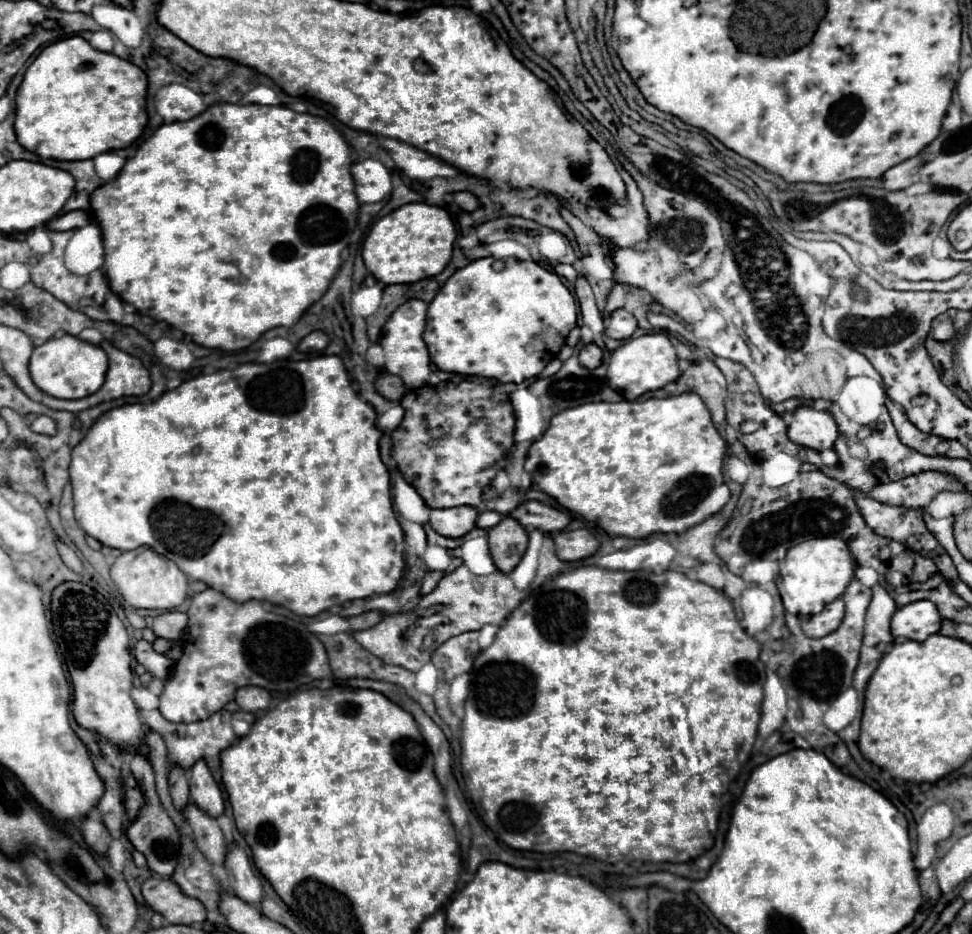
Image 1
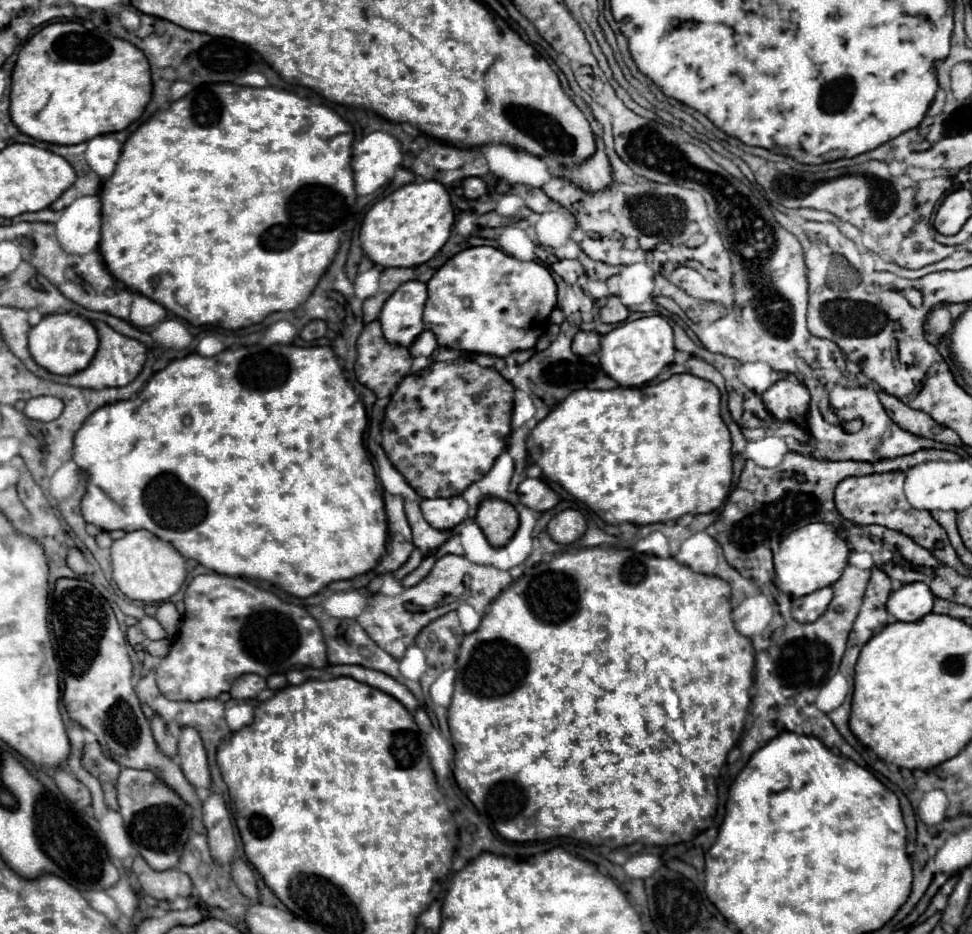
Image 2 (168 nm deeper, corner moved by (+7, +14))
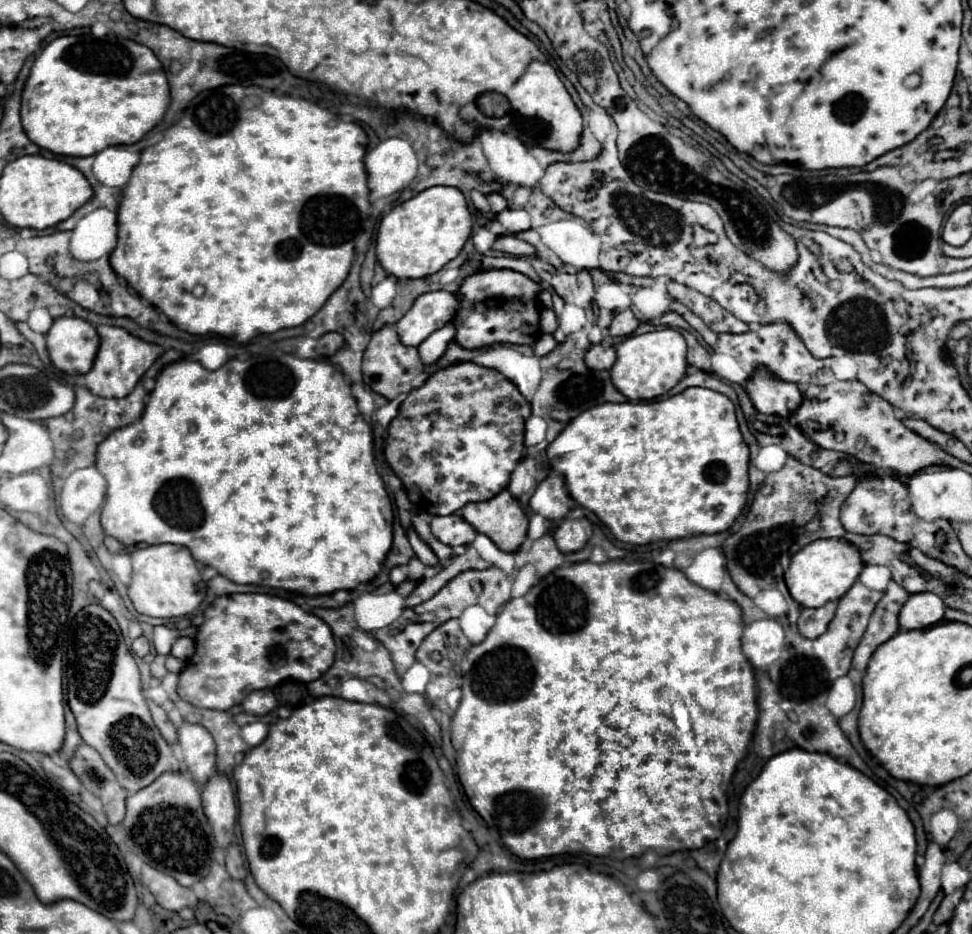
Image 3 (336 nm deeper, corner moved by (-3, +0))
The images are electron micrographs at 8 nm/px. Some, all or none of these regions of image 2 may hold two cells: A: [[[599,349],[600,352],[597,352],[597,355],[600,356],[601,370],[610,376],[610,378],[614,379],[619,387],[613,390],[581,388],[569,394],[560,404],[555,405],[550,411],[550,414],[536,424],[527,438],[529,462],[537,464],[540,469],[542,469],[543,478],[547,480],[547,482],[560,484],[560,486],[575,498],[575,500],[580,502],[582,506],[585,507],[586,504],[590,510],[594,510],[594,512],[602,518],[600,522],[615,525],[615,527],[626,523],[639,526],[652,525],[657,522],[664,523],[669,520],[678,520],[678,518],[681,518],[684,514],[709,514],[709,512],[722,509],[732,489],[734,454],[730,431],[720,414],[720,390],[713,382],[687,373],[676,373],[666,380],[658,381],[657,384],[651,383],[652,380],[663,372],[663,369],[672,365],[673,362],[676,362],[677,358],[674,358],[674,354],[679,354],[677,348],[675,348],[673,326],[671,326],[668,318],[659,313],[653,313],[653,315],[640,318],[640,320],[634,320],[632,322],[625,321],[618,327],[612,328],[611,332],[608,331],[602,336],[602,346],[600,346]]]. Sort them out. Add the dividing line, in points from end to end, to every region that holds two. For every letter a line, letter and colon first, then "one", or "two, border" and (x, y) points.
A: two, border (650, 383), (646, 382), (639, 386), (619, 387)

